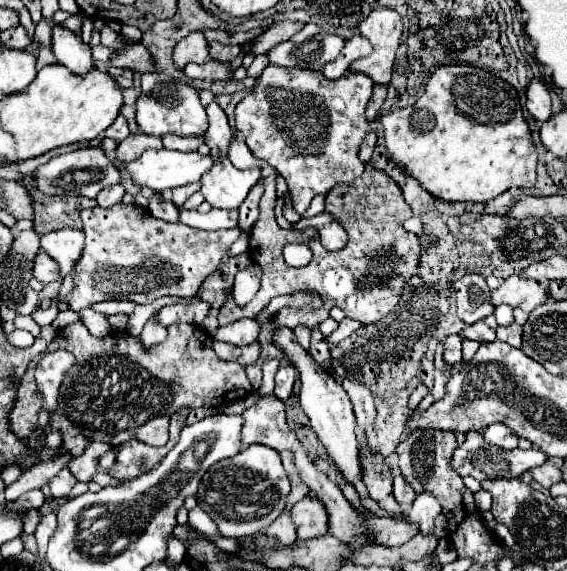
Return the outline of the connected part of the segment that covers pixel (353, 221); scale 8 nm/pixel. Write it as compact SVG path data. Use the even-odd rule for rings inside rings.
M366 164L364 174L354 180L354 184L338 184L338 188L332 188L326 196L326 212L332 212L336 220L342 220L346 232L348 232L348 244L338 250L330 252L320 244L318 232L308 228L308 230L284 230L278 226L276 216L274 216L274 206L276 206L276 172L264 178L264 194L260 198L260 218L250 230L250 248L248 256L262 268L262 286L258 294L252 298L250 304L246 306L236 306L234 298L230 296L226 304L222 306L218 314L218 324L226 326L230 322L242 320L242 318L256 318L264 306L274 296L290 296L296 292L312 292L322 298L322 306L318 310L314 308L282 308L274 320L262 326L258 344L260 344L260 358L246 366L246 374L252 384L252 392L256 392L262 384L262 364L270 358L282 360L284 354L274 346L272 342L272 332L278 326L286 328L296 328L298 324L314 328L322 320L328 318L328 310L332 306L338 306L346 312L348 318L354 318L362 324L372 324L376 320L382 320L386 314L394 310L402 296L404 284L414 276L414 268L418 266L420 260L420 242L418 236L412 232L406 232L402 228L402 222L412 216L410 206L406 204L400 188L396 182L380 170L374 170L370 164ZM286 242L304 242L312 248L314 258L308 266L304 268L292 268L282 260L282 248Z

